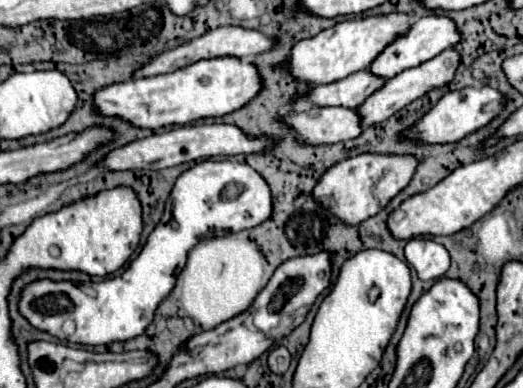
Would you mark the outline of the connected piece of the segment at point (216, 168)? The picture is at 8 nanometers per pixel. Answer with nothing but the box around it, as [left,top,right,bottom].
[19,160,271,344]

